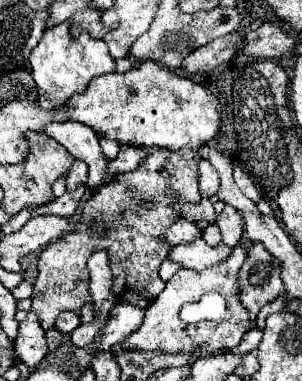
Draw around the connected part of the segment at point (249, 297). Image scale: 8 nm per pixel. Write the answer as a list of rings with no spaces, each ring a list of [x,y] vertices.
[[[252,243],[248,249],[248,257],[240,269],[240,283],[240,299],[244,307],[250,309],[252,327],[258,311],[278,295],[286,293],[280,279],[280,263],[276,263],[260,243]]]

